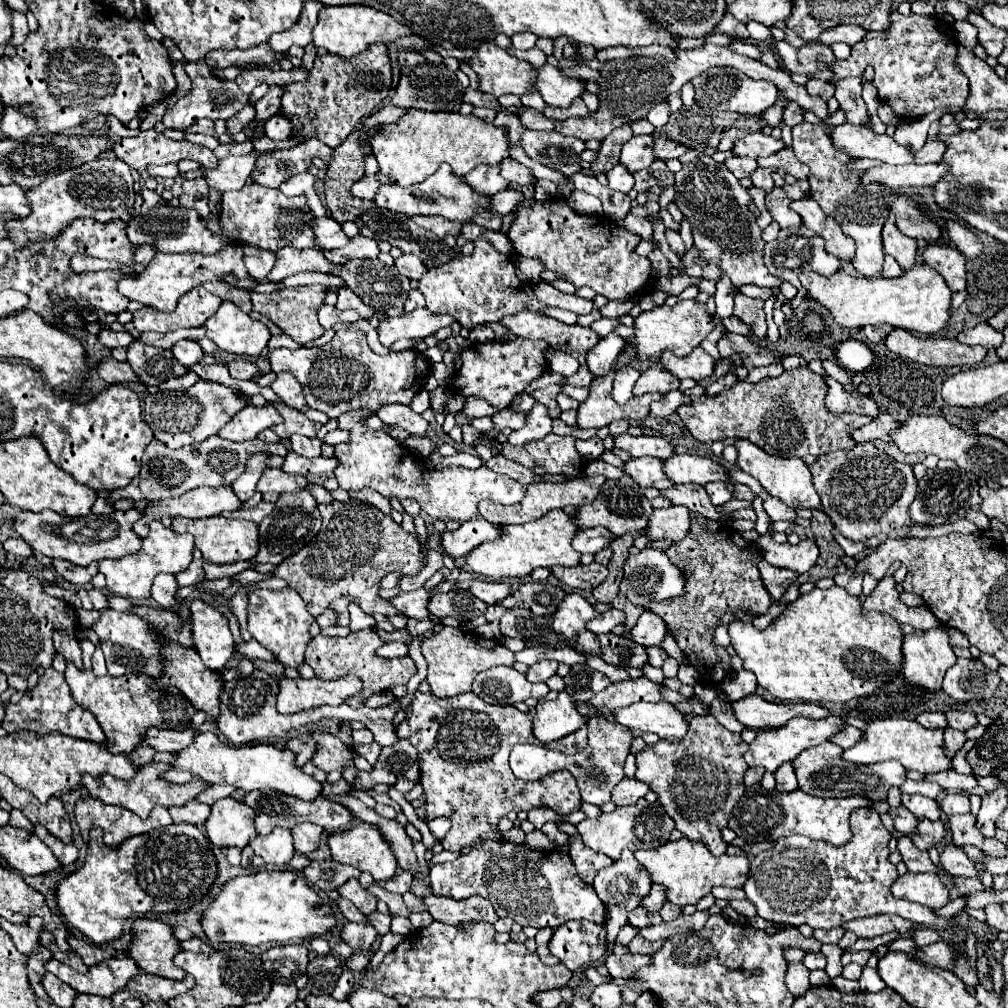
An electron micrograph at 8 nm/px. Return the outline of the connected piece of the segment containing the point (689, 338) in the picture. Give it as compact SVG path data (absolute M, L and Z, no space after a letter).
M678 300L676 306L658 306L648 312L642 312L636 318L636 336L630 340L630 344L636 346L636 356L640 360L658 358L666 348L672 350L676 356L688 356L694 348L700 346L700 342L714 330L712 316L706 310L706 304L700 304L696 300Z

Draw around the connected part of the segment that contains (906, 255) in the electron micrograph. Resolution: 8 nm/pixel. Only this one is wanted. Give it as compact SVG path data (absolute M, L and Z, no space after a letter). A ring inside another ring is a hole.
M892 220L884 224L882 240L886 254L890 254L902 268L910 268L916 262L916 240L904 236Z

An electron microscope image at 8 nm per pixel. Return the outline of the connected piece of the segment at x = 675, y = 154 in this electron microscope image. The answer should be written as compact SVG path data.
M656 136L654 146L656 146L656 156L658 156L658 160L662 160L662 162L672 160L672 158L680 158L680 156L688 150L684 144L674 142L674 140L666 138L666 136Z

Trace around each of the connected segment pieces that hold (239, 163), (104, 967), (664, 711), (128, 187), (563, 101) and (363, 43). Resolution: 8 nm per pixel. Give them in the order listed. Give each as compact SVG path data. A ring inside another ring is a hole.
M262 152L222 158L216 170L204 170L204 178L208 186L214 190L220 190L220 192L240 190L244 186L244 180L256 170L256 160L260 156Z
M126 956L112 958L98 966L92 966L88 974L80 974L58 960L50 960L46 970L58 976L62 982L70 984L74 990L84 994L98 994L98 996L112 996L114 992L122 990L132 978L142 974L140 966Z
M660 702L660 704L632 704L614 712L616 722L624 724L630 730L640 732L654 732L660 738L684 738L690 730L690 724L674 704Z
M100 158L92 164L82 164L80 168L64 170L56 176L48 176L42 184L28 190L28 200L32 204L32 214L8 222L8 238L16 246L24 246L30 240L48 240L56 236L64 226L76 218L94 218L98 222L118 220L128 208L134 206L134 180L128 164L118 158Z
M542 66L538 68L540 78L538 78L538 92L542 94L544 102L554 106L554 108L570 108L574 100L582 98L586 92L586 84L578 82L574 78L568 78L560 68L556 66Z
M332 6L332 8L324 8L324 12L320 12L318 16L318 24L314 26L314 46L324 48L330 54L350 58L362 52L364 48L368 48L370 44L376 42L390 44L396 42L400 36L408 36L408 34L410 32L408 28L404 28L404 24L396 22L392 16L380 10L368 6Z

